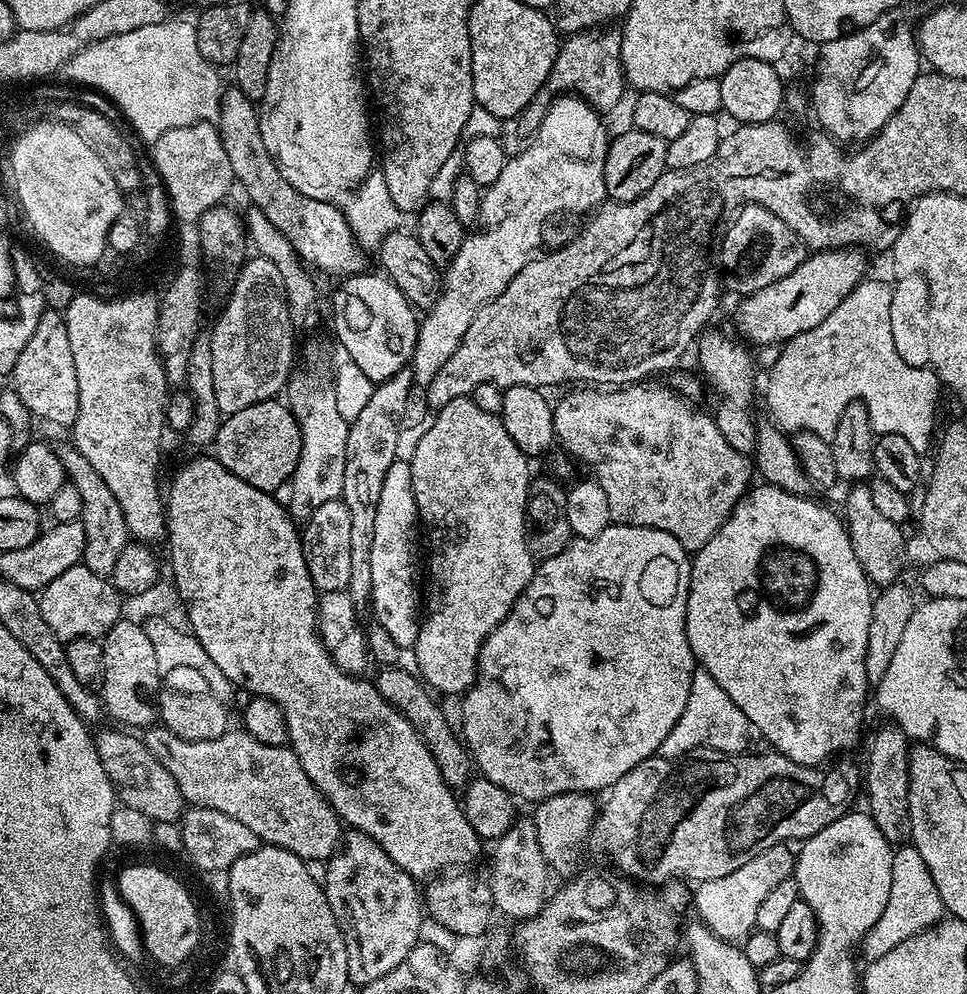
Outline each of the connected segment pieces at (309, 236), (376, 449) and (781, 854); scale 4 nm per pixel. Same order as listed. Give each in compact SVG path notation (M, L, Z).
M235 86L223 89L218 127L226 158L230 158L230 170L235 183L244 187L249 200L247 203L270 218L286 242L294 246L305 265L311 266L317 273L329 272L339 278L359 276L367 269L364 267L368 264L369 253L356 243L356 235L350 230L343 211L333 201L315 200L306 198L306 194L298 194L298 190L294 190L294 186L282 178L270 150L266 150L257 105Z
M407 371L375 385L373 397L362 414L351 422L346 449L346 468L339 499L350 510L350 582L346 591L354 602L357 613L369 611L372 603L370 582L370 548L374 543L375 519L378 515L378 498L382 494L382 482L386 472L398 458L400 448L400 423L408 412L408 395L414 389L414 380Z
M785 844L770 847L762 854L755 855L750 862L734 870L734 874L726 874L726 878L701 880L694 888L695 915L719 940L743 942L756 928L758 906L766 899L766 894L774 890L779 882L789 879L795 871L795 853Z

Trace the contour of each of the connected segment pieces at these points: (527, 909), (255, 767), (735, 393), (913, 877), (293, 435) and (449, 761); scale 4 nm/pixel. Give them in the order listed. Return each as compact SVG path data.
M515 819L510 830L502 839L495 841L496 853L492 856L492 902L497 913L509 916L515 922L529 920L544 909L549 899L548 872L550 865L542 854L542 846L538 842L538 829L535 819Z
M153 726L143 733L144 745L170 770L170 778L178 782L178 790L182 790L185 801L197 808L213 808L222 810L222 814L230 814L230 818L238 818L265 845L273 848L285 848L305 862L321 860L327 862L336 855L342 844L342 821L335 810L328 805L327 798L306 778L306 770L302 770L302 762L293 754L288 746L266 746L258 742L258 738L243 730L229 730L218 738L206 742L190 742L178 738L169 728Z
M708 330L699 337L698 348L700 344L700 368L708 375L708 380L716 388L732 388L720 400L720 405L714 411L714 419L718 430L722 430L722 434L726 438L726 442L730 442L730 446L734 446L734 450L738 450L743 456L751 457L756 450L756 425L757 421L752 420L752 412L747 408L748 400L744 397L744 392L740 388L748 388L752 384L752 375L755 374L756 368L752 365L752 356L749 345L741 342L735 335L727 336L724 332L712 332Z
M904 844L893 851L891 862L890 897L878 921L864 935L860 947L861 957L872 963L888 954L890 950L910 937L939 923L945 915L946 909L938 894L937 884L922 854L911 844Z
M279 399L263 400L221 419L214 441L214 456L226 470L230 470L230 474L242 478L242 482L250 482L250 486L258 490L276 494L295 474L300 446L300 424L289 405Z
M381 667L379 671L380 673L374 676L378 694L382 694L382 698L386 698L386 702L390 702L390 706L398 709L410 722L410 726L414 726L419 730L420 736L426 742L426 746L434 754L434 758L442 770L442 778L446 783L453 790L463 789L473 779L474 765L463 739L458 735L457 729L455 727L452 729L448 725L443 710L436 705L437 697L429 691L419 676L408 674L398 667Z

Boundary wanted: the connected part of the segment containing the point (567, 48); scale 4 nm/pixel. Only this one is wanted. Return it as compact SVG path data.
M604 26L599 30L571 33L560 45L560 53L548 75L547 91L552 91L552 94L575 93L597 112L607 114L623 98L626 89L622 36L614 29L612 26Z

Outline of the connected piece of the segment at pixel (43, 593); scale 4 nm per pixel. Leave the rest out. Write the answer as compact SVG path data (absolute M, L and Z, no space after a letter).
M83 562L66 570L66 574L58 574L54 582L40 589L38 599L46 626L50 626L50 630L54 630L54 634L65 642L87 636L103 638L122 619L122 597L116 587L99 576L95 568L88 568Z

